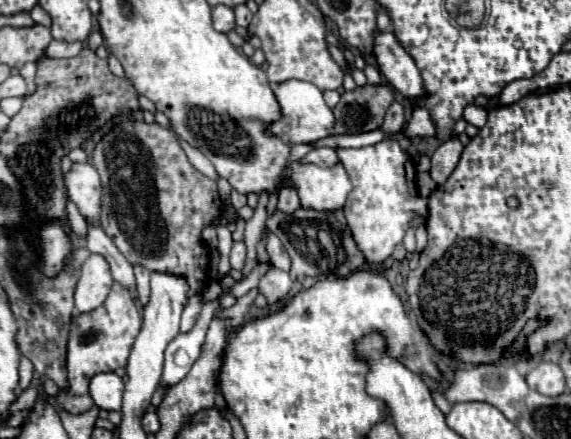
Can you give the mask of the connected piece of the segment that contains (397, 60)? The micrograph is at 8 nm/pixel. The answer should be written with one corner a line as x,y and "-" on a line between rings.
375,31
373,35
373,55
385,79
407,99
425,93
423,79
417,65
399,45
391,31

